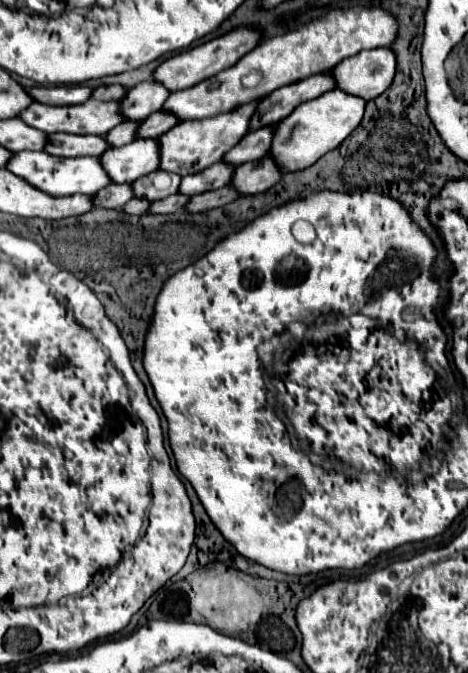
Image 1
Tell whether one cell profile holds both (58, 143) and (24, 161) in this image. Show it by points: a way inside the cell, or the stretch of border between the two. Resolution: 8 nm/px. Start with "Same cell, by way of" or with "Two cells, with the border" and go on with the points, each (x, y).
Two cells, with the border (43, 151), (47, 152), (48, 154), (51, 154), (52, 156), (62, 157), (63, 159), (77, 158), (82, 156), (100, 157)

